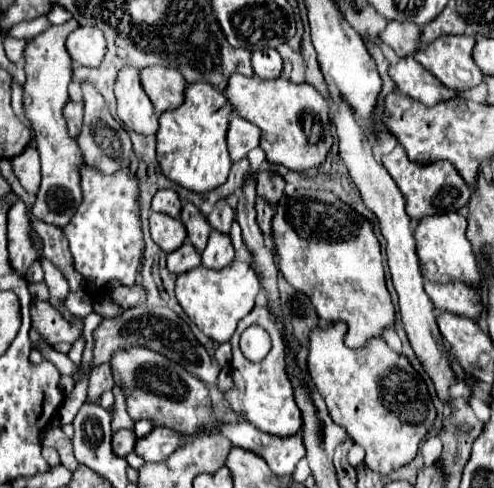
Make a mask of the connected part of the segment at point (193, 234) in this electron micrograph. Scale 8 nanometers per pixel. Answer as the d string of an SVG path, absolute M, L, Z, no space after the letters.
M184 204L182 208L182 216L180 216L182 224L186 226L188 230L188 238L190 242L196 246L198 252L202 252L206 248L206 242L208 242L208 236L212 232L212 226L208 226L208 220L200 214L200 210L194 206L194 204Z

